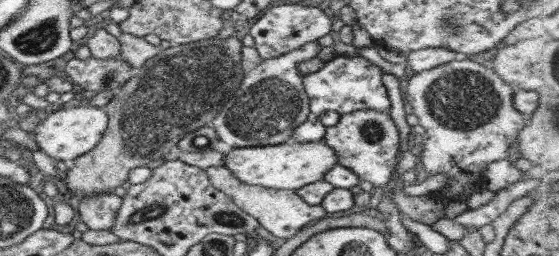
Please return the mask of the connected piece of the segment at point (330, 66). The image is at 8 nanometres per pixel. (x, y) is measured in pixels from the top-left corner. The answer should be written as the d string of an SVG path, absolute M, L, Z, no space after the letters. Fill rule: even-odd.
M336 55L324 63L318 71L303 77L305 92L310 98L309 117L292 133L293 142L318 142L325 140L325 125L318 116L321 113L334 111L337 114L347 115L354 111L370 109L378 112L387 112L391 107L388 91L382 82L382 69L363 56Z

